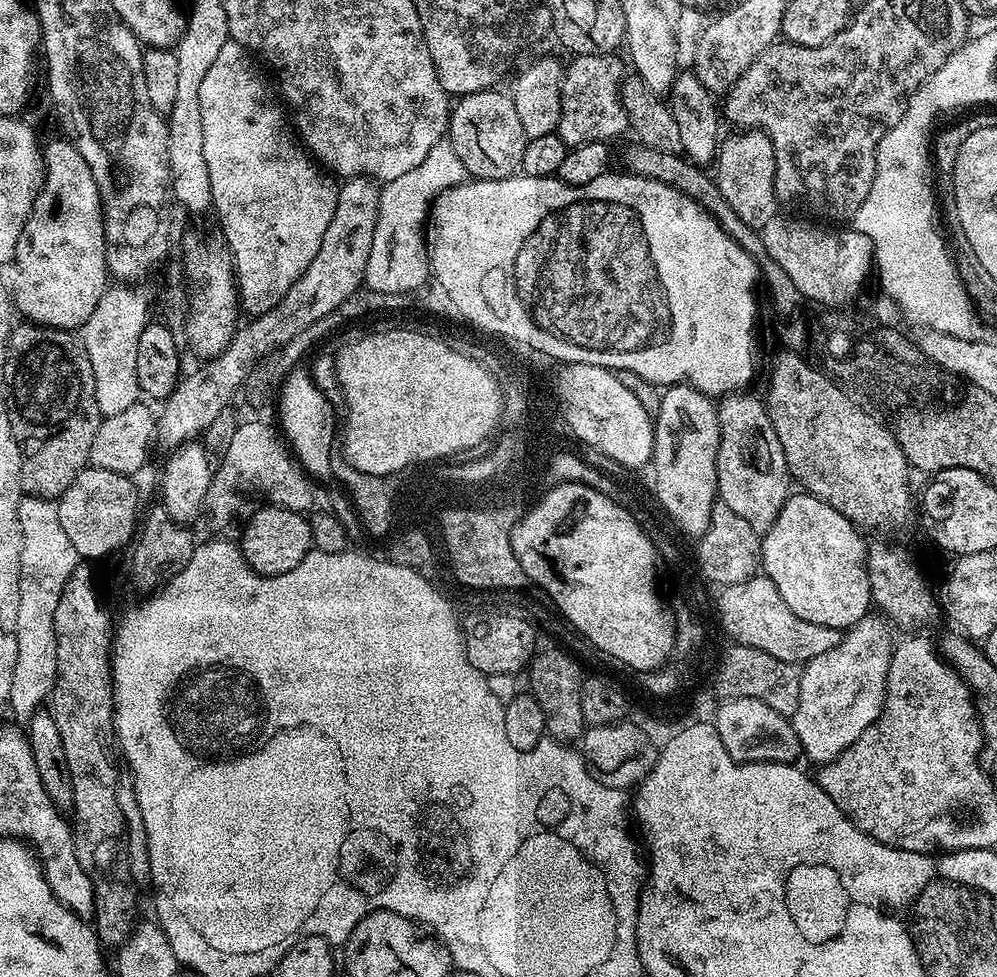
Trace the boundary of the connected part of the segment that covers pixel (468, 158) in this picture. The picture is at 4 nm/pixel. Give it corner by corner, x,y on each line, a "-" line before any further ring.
489,90
475,92
469,96
459,97
451,105
448,117
447,140
454,146
454,154
462,162
465,173
478,180
505,180
507,176
515,176
520,172
522,150
526,150
529,138
522,130
522,122
518,119
518,110
514,110
514,102
507,91

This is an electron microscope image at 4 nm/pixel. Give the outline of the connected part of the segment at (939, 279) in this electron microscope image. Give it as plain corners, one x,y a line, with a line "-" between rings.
911,96
908,100
908,109
904,115
904,124
900,122
900,128
895,128
896,132
890,129
892,136
888,133
881,138
880,144
876,148
876,169
874,170
874,182
870,186
870,194
866,194
866,202
862,202
862,206
856,212
854,217
854,227
858,232
868,232
868,236
872,236
872,240
876,240
878,251
880,252
880,268
884,268
884,281
879,285
882,289
883,295
888,296
896,303
899,308
899,315
905,320
908,319
910,323
917,324
917,329
930,331
942,331
944,334
950,334
954,338
973,339
972,337
972,319
978,313
968,312
968,307
972,305
972,299
968,296
964,289
963,283
957,283
956,277
953,276
951,265
954,260
946,260
945,255
949,250
942,250
940,243
941,230
932,229
932,211
938,207
938,201
932,197
932,188
928,185
928,160
930,164
930,136
928,134
933,131
934,126
928,122
928,112
932,112
932,108
924,108
924,112
920,112
920,108
916,108
916,104
924,104
924,100
920,100
920,96

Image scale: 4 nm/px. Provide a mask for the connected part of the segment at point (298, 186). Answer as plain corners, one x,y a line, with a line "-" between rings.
229,38
226,46
222,46
222,51
215,56
214,62
210,65
210,70
206,70
206,78
202,78
202,87
198,89
198,106
202,112
202,154
206,158
206,170
210,178
210,190
212,191
211,207
220,211
220,228
224,231
224,240
228,243
229,248
227,248
227,251
230,253
230,261
235,269
239,307
245,313
248,311
250,312
248,314
255,317
262,315
263,312
270,310
272,307
276,307
279,300
290,290
290,286
293,286
294,282
297,282
306,268
310,266
311,260
318,253
322,238
325,237
326,226
329,225
334,215
338,184
327,171
322,170
321,165
298,143
297,137
290,127
290,120
286,115
285,105
277,99
274,92
274,97
272,97
272,92
268,89
269,77
267,75
264,77
252,65
251,59
253,60
253,57
248,49
244,48
236,40

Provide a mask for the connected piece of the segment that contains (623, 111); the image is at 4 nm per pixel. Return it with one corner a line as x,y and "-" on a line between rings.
605,54
603,56
576,56
573,64
570,63
564,69
564,77
560,83
560,117
556,127
556,135
562,138
562,142
569,148
577,148
586,142
612,142
615,136
629,131
628,108
625,101
620,101
620,83
625,83
625,61
619,60
619,55

